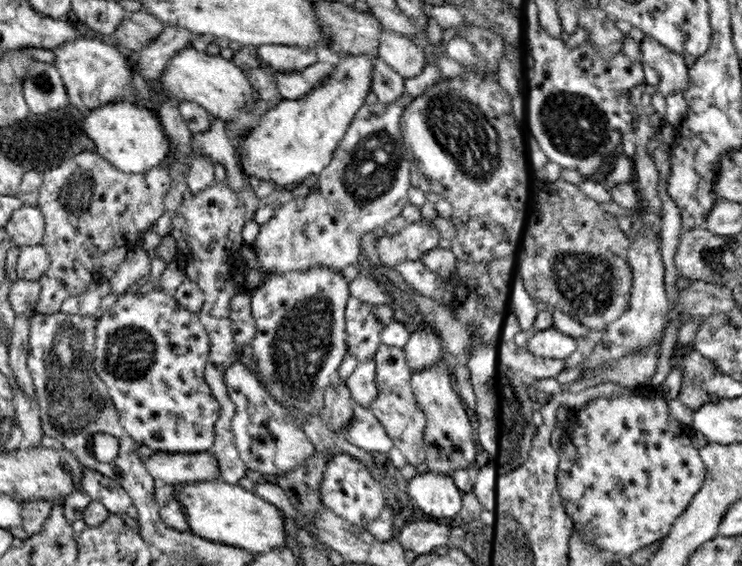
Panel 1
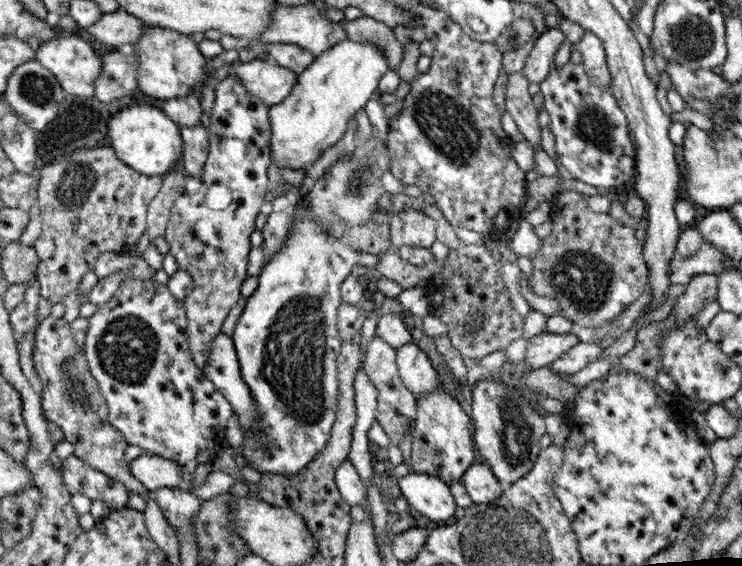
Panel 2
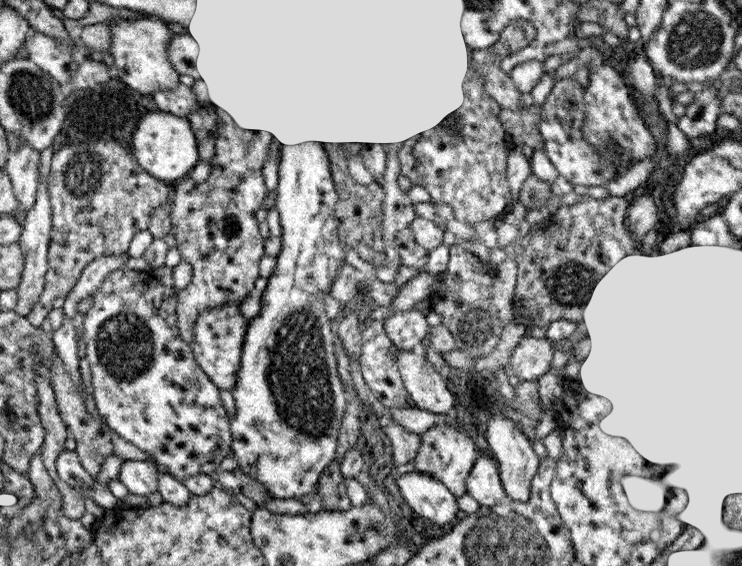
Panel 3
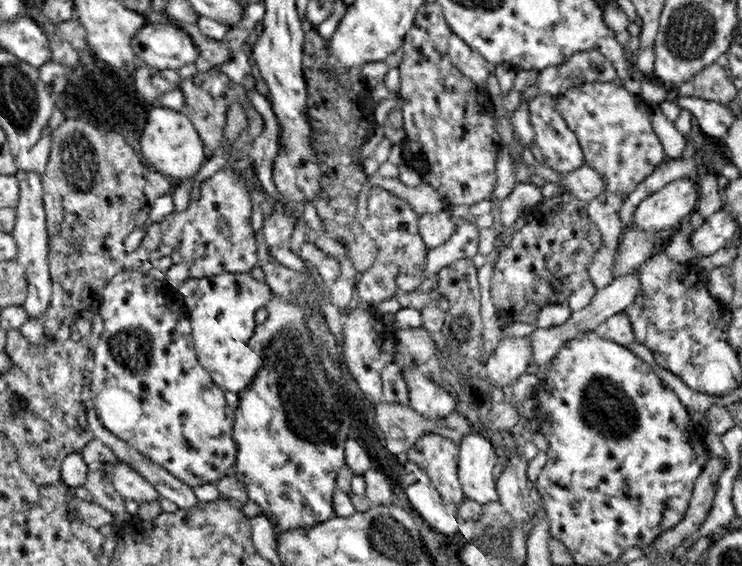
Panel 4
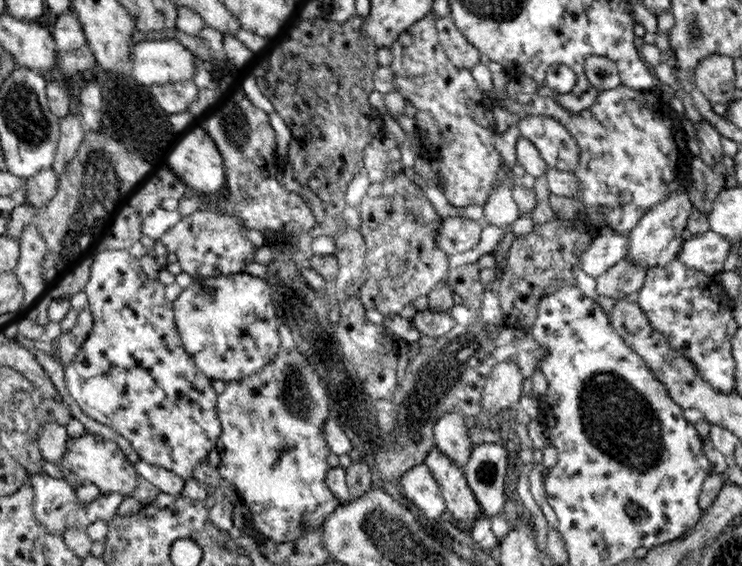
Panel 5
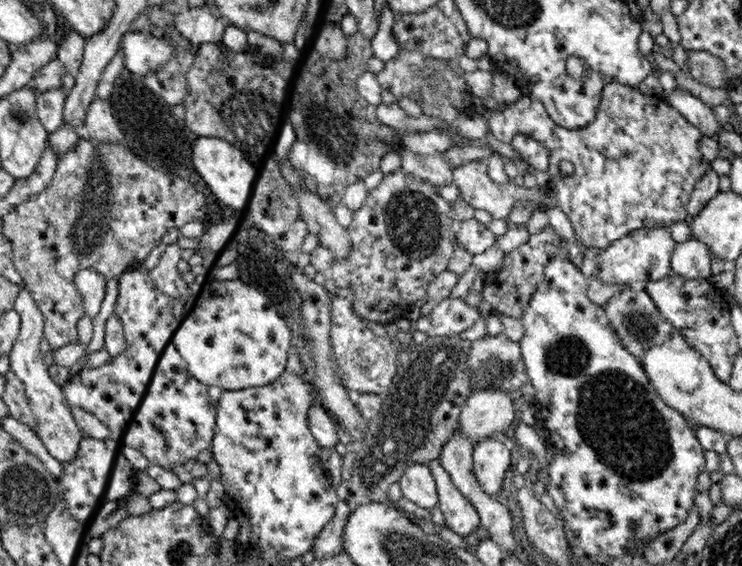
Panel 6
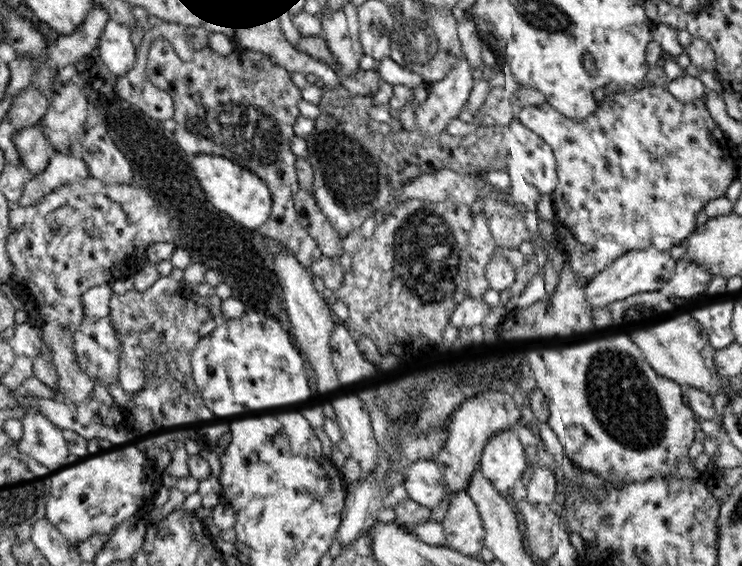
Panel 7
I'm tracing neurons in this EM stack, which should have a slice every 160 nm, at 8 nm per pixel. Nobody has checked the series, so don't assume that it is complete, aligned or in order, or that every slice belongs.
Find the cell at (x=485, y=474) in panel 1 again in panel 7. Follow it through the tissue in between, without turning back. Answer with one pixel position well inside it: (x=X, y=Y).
(x=503, y=460)

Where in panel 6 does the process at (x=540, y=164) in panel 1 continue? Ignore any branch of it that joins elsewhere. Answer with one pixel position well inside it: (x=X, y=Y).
(x=434, y=33)

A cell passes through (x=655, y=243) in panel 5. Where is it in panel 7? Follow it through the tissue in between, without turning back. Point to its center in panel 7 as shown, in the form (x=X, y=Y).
(x=646, y=271)

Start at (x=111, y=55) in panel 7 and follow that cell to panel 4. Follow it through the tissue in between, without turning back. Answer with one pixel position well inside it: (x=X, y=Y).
(x=161, y=46)

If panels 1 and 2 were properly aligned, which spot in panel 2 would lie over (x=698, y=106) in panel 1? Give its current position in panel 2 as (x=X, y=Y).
(x=707, y=106)

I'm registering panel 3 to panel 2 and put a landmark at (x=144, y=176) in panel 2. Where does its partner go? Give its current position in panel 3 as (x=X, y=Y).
(x=144, y=176)

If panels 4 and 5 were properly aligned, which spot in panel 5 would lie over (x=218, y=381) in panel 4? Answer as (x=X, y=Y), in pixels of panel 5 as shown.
(x=204, y=368)

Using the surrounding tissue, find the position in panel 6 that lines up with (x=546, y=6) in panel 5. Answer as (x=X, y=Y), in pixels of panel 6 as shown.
(x=545, y=9)

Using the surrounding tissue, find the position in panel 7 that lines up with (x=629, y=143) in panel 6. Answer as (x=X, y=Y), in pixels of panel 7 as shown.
(x=638, y=145)

